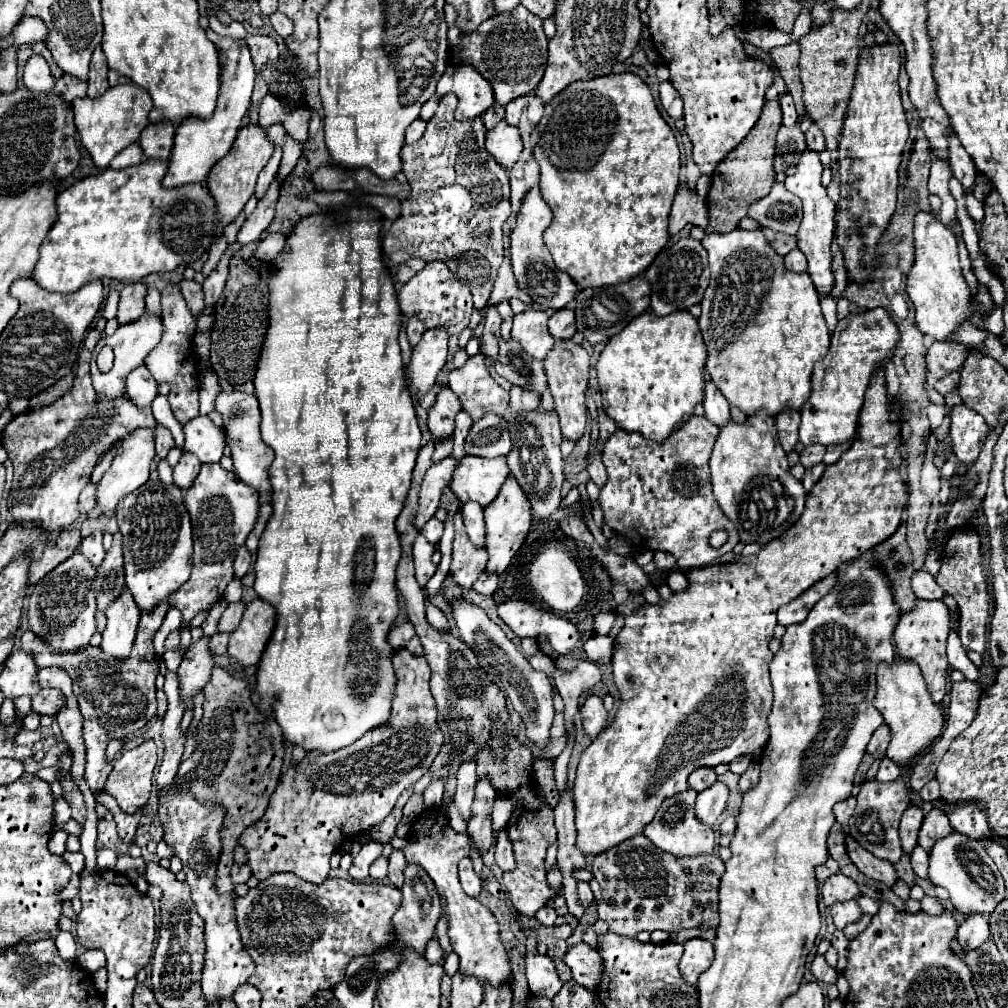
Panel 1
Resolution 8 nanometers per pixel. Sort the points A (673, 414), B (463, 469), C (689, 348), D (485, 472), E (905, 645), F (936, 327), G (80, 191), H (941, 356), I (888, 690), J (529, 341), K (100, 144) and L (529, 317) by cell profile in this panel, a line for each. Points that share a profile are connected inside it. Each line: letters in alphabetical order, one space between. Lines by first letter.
A C
B D
E
F
G
H
I
J L
K

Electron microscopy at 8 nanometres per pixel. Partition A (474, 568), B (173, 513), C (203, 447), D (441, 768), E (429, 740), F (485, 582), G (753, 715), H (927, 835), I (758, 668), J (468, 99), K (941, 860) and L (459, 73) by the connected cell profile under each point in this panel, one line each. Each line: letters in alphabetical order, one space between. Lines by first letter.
A
B
C
D
E
F
G I
H
J L
K

